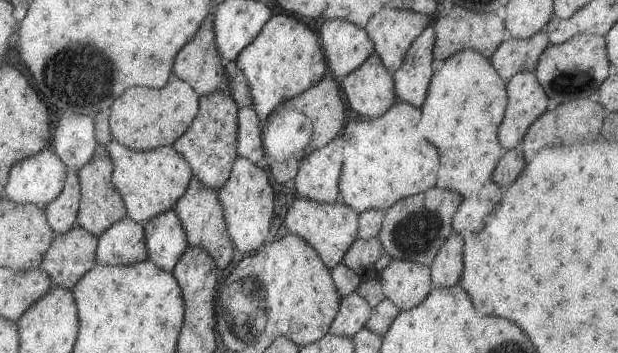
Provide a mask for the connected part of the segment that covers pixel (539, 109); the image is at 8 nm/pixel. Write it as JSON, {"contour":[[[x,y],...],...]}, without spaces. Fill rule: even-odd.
{"contour":[[[534,72],[515,73],[505,85],[507,104],[497,127],[497,140],[504,151],[518,148],[528,126],[546,111],[546,94]]]}

